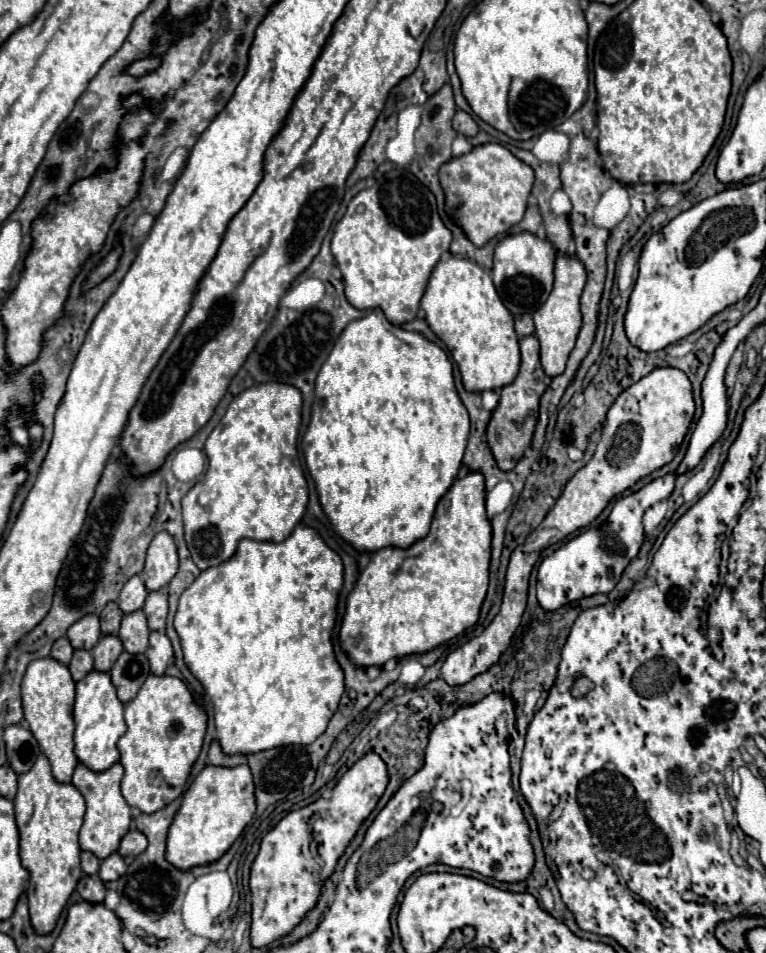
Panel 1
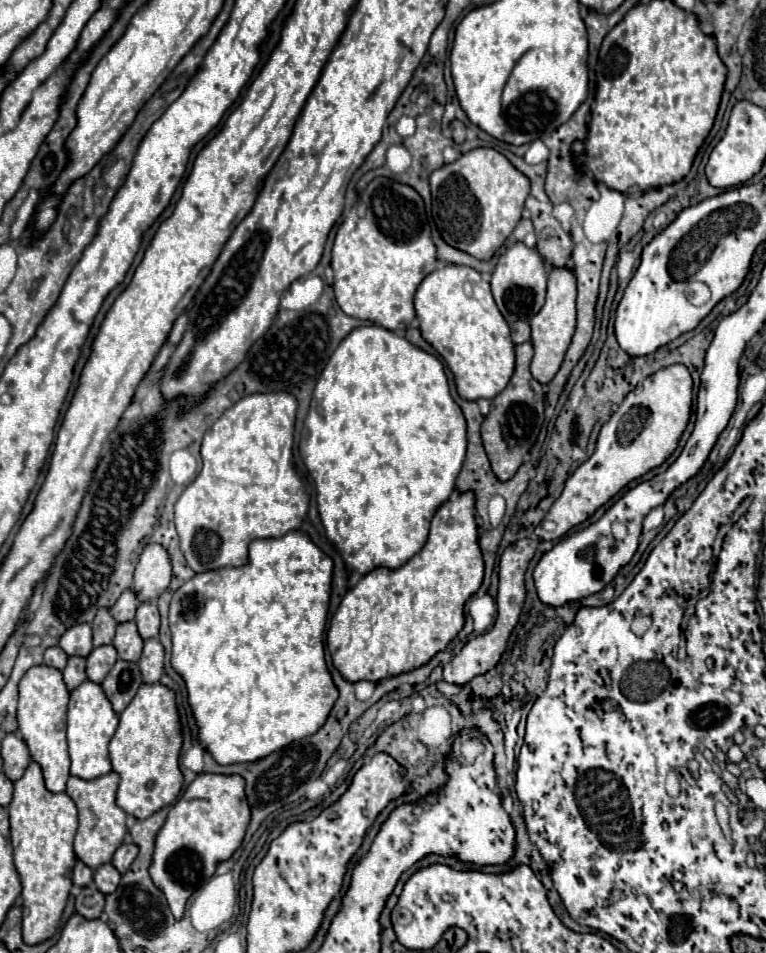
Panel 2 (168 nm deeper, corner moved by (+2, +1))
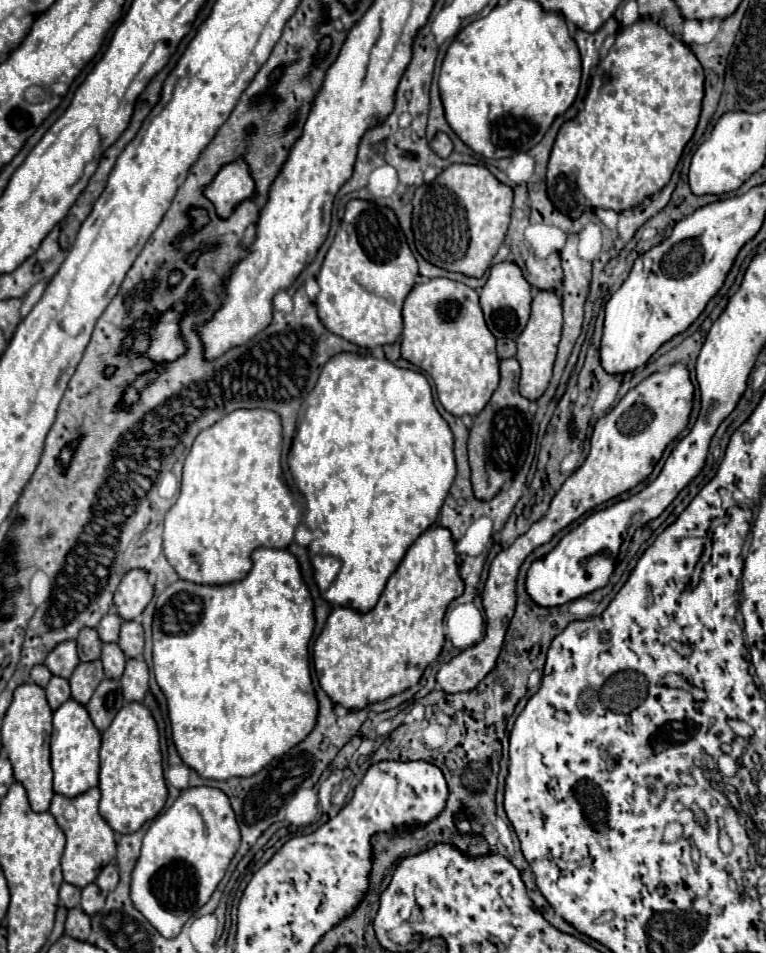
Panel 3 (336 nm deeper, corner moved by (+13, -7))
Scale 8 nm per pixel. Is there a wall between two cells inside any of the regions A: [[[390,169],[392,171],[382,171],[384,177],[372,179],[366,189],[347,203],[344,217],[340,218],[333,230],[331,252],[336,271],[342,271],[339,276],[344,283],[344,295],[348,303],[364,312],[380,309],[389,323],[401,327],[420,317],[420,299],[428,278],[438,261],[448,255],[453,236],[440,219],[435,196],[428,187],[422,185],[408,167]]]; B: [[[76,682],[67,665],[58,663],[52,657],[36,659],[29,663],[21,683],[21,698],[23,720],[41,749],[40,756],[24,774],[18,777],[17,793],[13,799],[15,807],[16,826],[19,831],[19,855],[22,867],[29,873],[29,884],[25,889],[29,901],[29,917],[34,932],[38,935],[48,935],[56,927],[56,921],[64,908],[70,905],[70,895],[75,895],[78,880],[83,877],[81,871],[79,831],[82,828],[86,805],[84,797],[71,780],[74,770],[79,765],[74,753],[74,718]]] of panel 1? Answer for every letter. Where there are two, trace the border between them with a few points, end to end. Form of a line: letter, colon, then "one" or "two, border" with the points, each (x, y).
A: one
B: two, border (41, 754), (47, 759), (51, 775), (57, 782), (70, 782)

